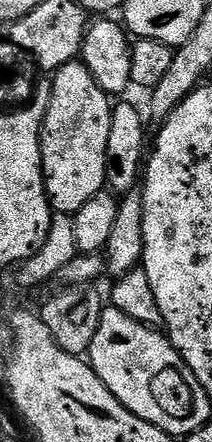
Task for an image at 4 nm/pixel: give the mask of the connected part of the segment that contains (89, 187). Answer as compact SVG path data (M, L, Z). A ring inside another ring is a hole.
M72 62L61 66L53 73L50 80L51 97L49 98L47 113L43 119L43 131L41 133L43 142L43 185L47 188L47 198L55 212L74 214L77 210L81 210L81 206L85 206L85 202L89 202L89 198L93 198L98 192L104 191L107 182L107 147L109 146L109 122L111 121L113 100L112 97L101 90L101 86L97 86L93 74L89 74L89 70L81 62Z

